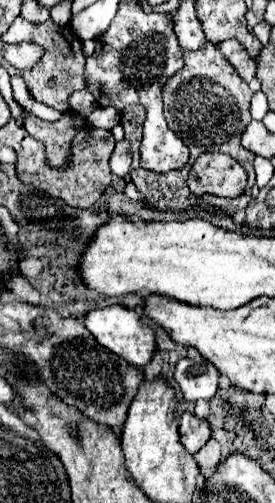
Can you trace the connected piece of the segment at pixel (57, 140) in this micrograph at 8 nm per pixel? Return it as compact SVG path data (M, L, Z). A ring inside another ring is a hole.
M29 114L25 116L25 120L23 120L25 130L35 140L45 144L51 166L63 166L65 160L69 158L71 140L73 140L77 128L81 128L83 124L73 120L71 116L63 116L57 122L45 122L45 120L33 120L33 118L35 116L29 116Z

